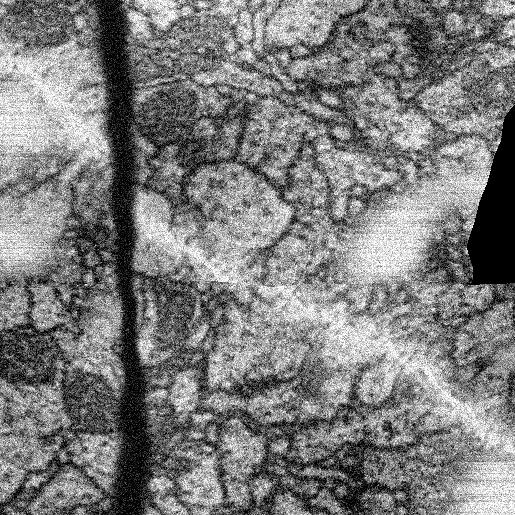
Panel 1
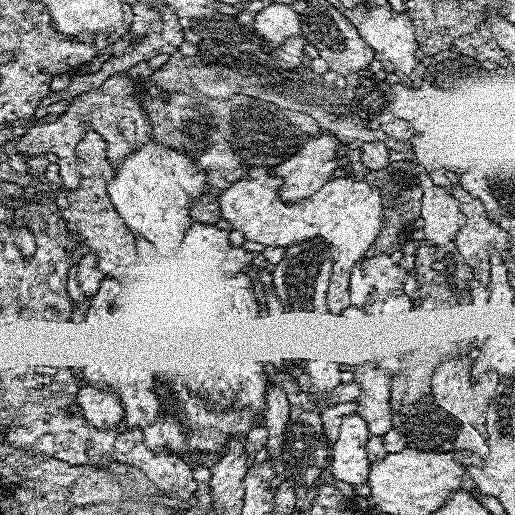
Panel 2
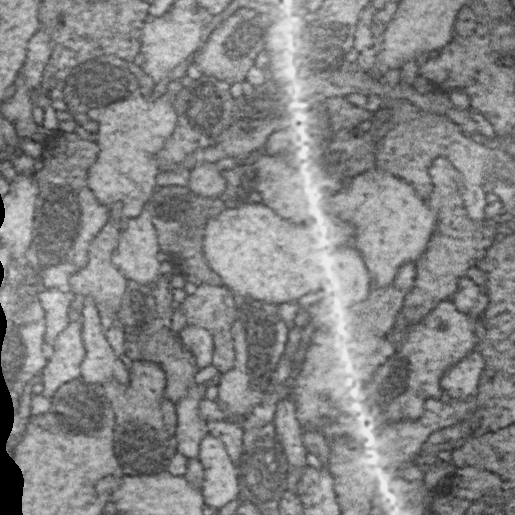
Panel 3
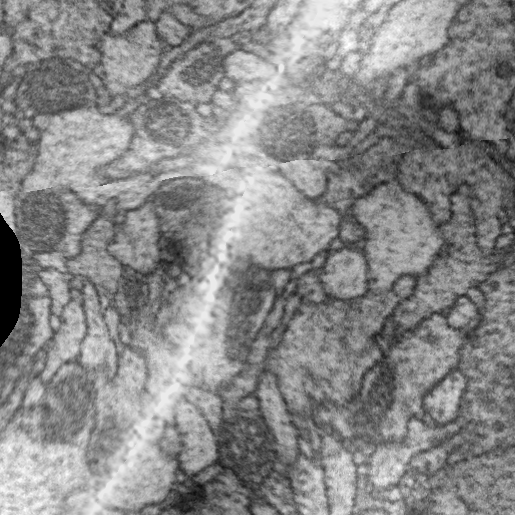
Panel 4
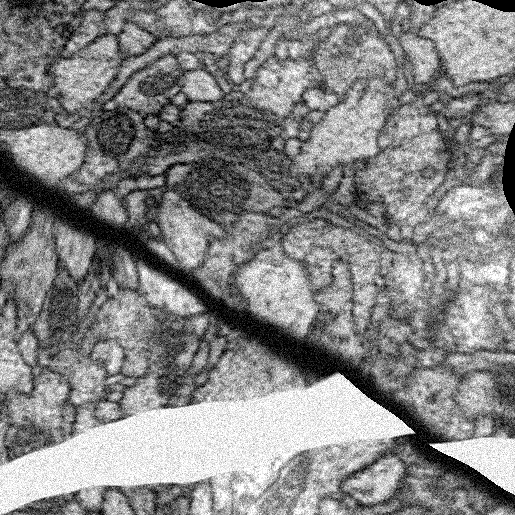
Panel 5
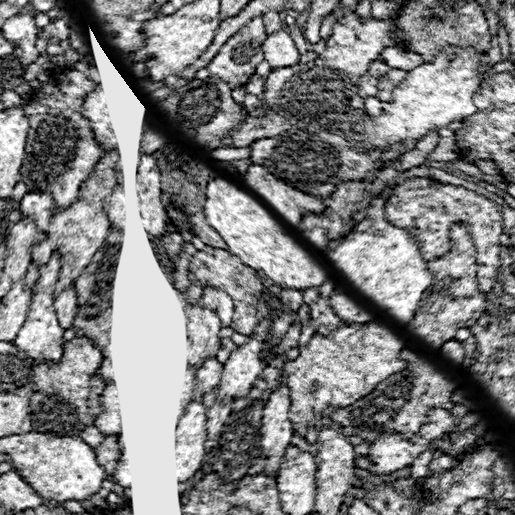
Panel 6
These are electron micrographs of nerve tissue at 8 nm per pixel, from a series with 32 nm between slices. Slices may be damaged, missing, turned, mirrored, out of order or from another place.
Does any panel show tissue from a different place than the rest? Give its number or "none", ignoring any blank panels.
none

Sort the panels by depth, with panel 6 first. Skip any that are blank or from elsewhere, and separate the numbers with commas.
6, 5, 4, 3, 2, 1

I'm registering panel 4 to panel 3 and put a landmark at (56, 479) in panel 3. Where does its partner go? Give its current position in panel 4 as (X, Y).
(26, 491)

